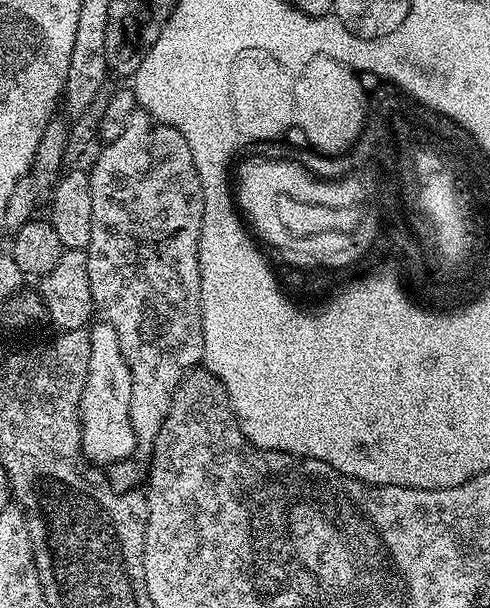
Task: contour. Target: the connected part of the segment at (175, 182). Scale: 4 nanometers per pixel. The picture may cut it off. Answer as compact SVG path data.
M143 110L130 114L126 130L95 153L88 177L90 198L94 202L90 242L86 249L90 290L94 294L95 311L104 315L101 316L103 323L118 330L118 346L122 346L122 356L126 358L126 366L130 366L130 424L134 426L136 439L134 458L107 465L106 484L116 492L130 492L145 483L146 465L151 461L158 430L162 430L162 422L166 422L172 395L182 378L204 359L200 277L202 182L194 166L194 154L190 154L190 146L186 146L186 138Z

